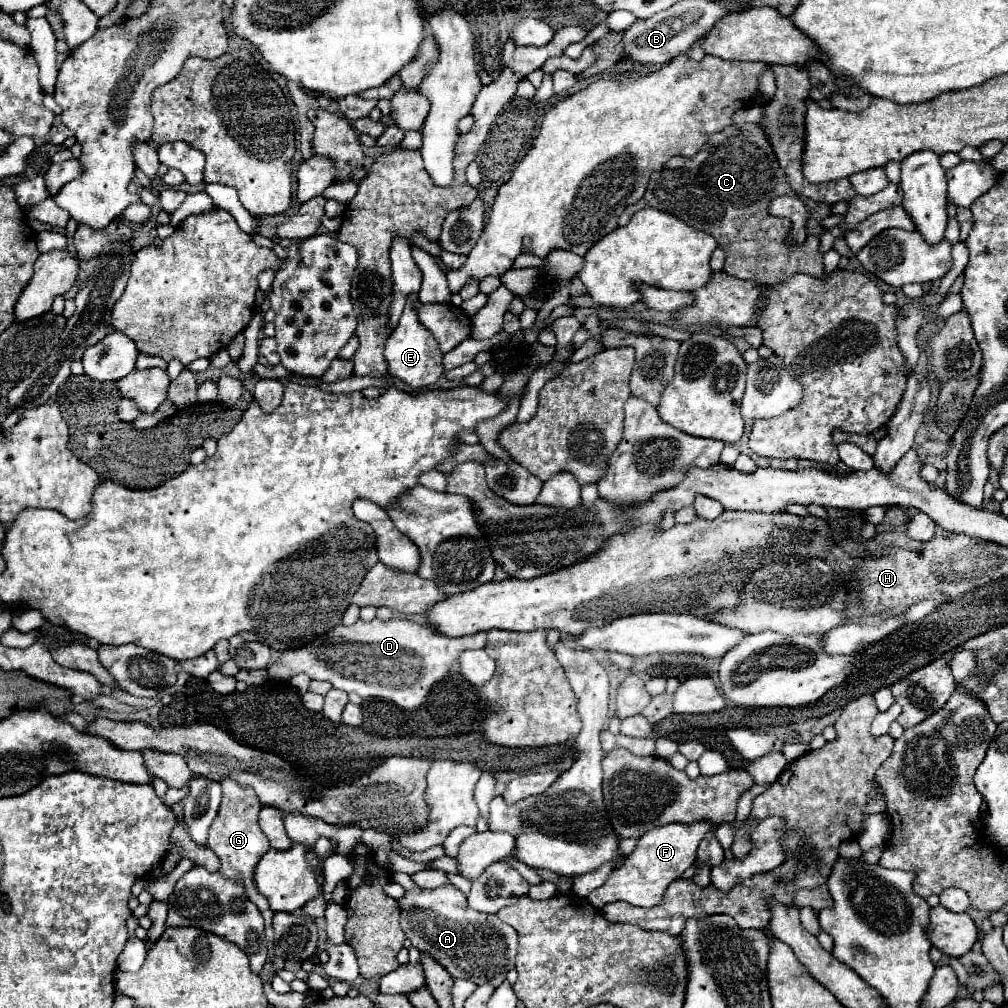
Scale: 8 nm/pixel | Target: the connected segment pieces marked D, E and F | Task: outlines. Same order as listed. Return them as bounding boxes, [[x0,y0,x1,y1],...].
[[268,620,484,708],[384,302,444,390],[588,822,714,910]]

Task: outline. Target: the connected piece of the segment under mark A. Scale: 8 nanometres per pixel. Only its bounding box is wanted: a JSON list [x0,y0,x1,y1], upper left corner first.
[398,884,518,986]

